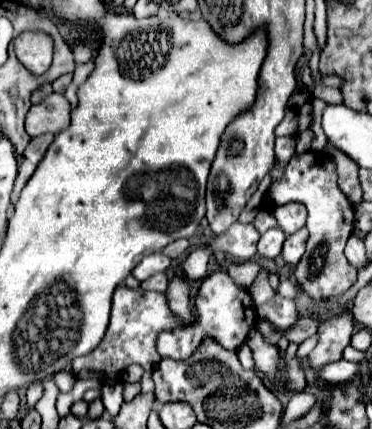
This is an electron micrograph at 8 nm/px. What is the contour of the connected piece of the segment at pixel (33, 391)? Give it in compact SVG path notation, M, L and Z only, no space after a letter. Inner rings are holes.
M41 382L32 383L26 389L27 405L34 408L37 401L43 395L43 386Z

